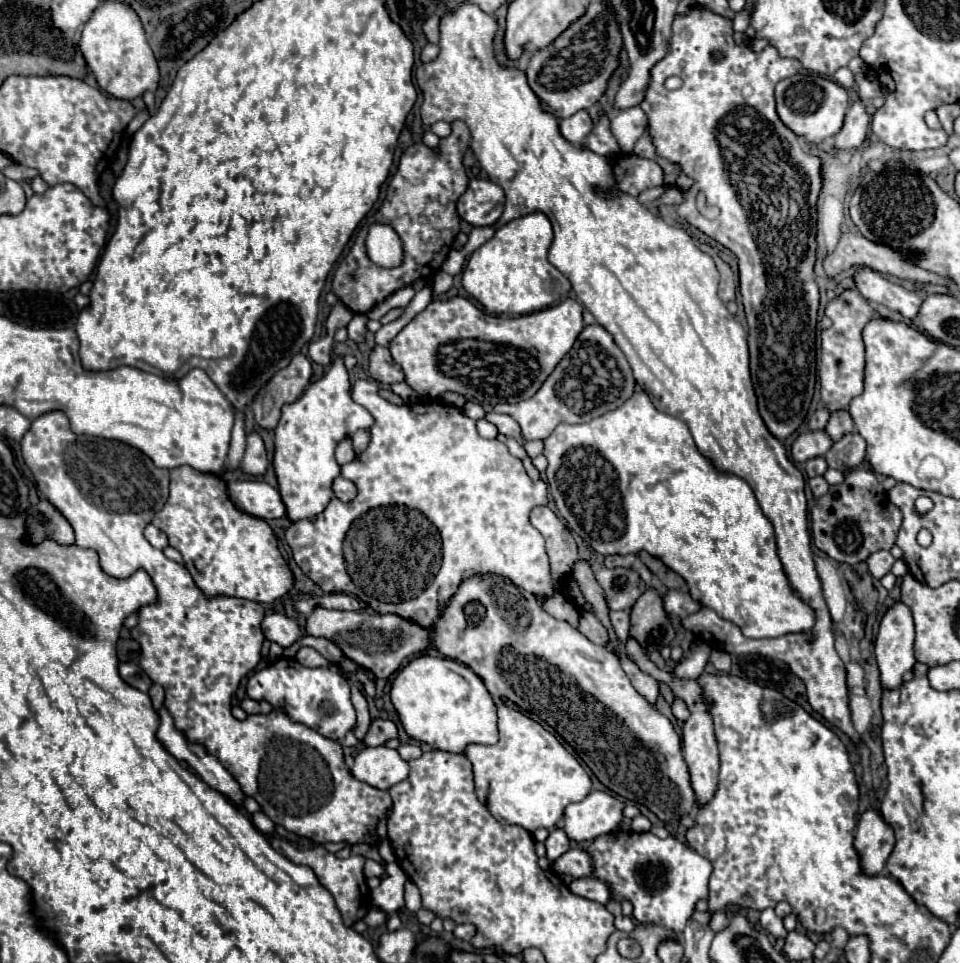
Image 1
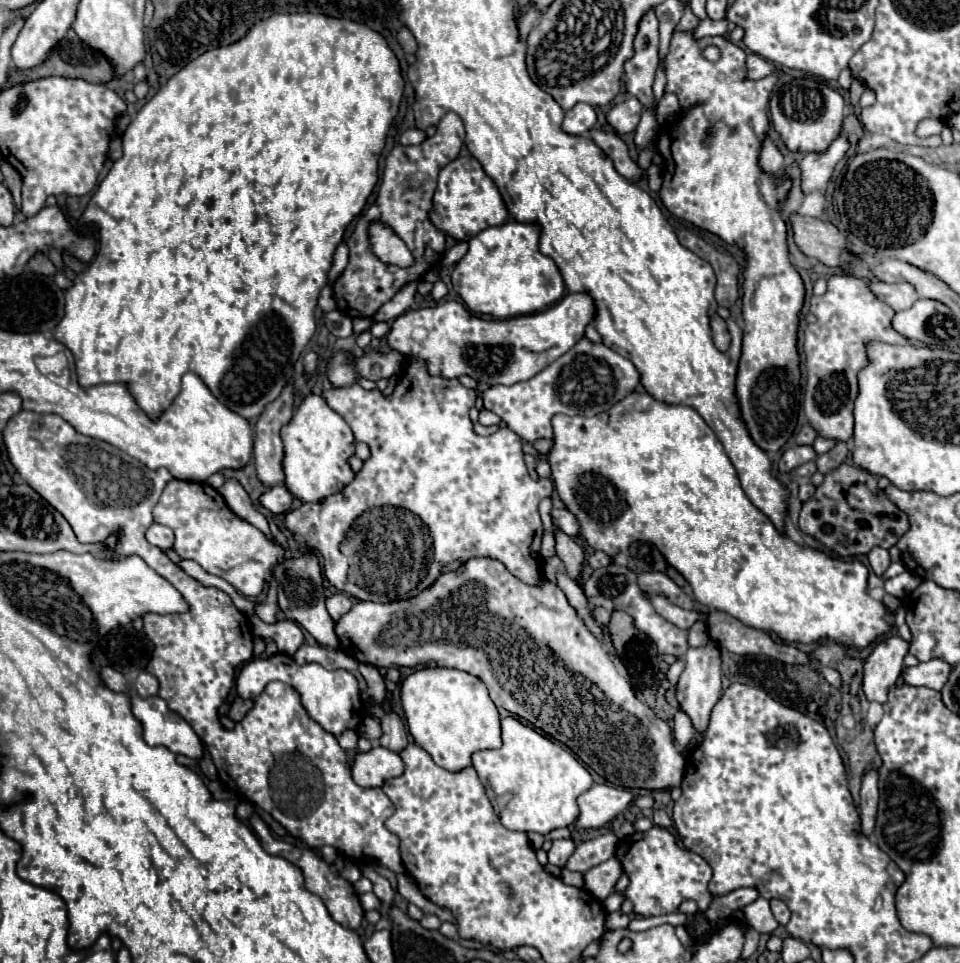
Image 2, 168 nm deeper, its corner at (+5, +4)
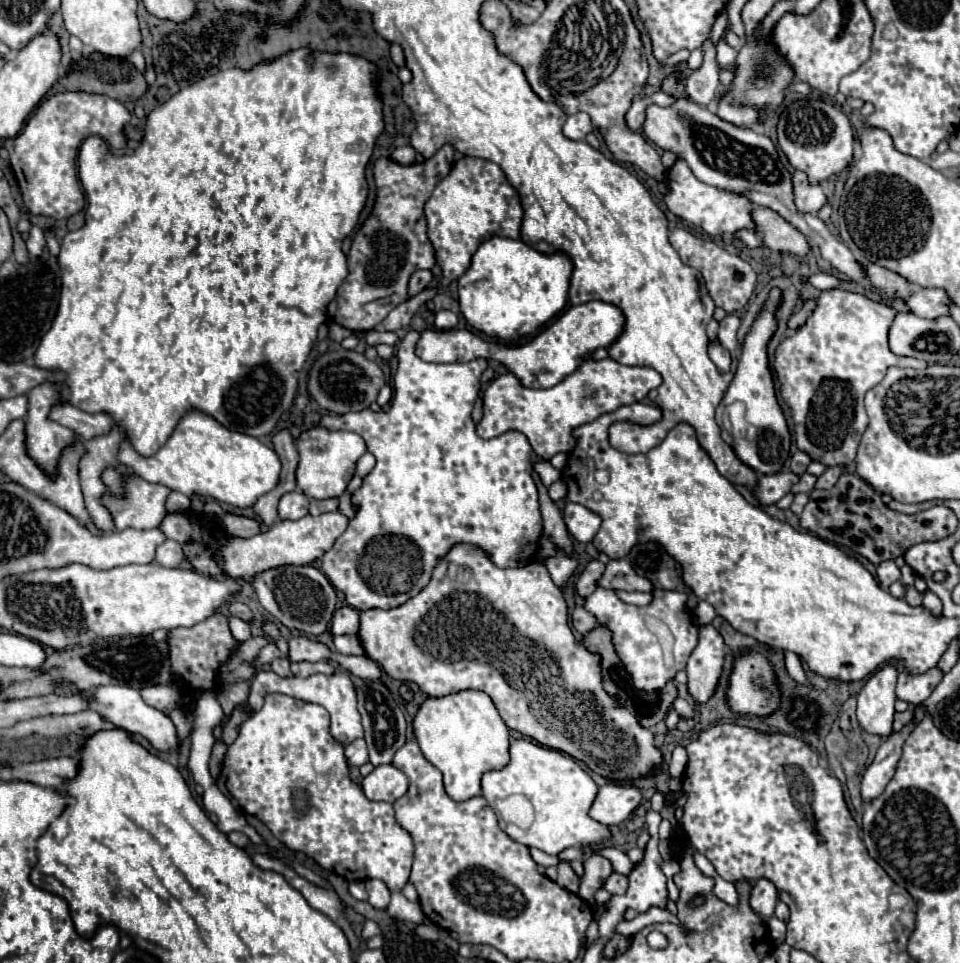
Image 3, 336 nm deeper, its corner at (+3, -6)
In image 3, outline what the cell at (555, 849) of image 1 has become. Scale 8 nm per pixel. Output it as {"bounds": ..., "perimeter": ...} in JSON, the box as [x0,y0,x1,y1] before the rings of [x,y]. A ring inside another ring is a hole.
{"bounds":[556,862,580,894],"perimeter":[[[560,862],[558,866],[558,880],[556,880],[562,888],[566,888],[566,892],[576,894],[578,886],[580,886],[580,878],[576,876],[576,872],[572,870],[572,866],[568,862]]]}

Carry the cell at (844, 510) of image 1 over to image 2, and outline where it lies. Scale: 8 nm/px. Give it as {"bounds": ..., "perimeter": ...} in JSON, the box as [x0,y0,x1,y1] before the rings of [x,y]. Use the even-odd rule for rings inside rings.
{"bounds":[800,464,908,558],"perimeter":[[[842,464],[832,470],[818,486],[816,494],[804,502],[800,528],[804,534],[816,538],[828,554],[852,558],[868,554],[874,546],[894,546],[908,530],[908,516],[898,510],[882,490],[878,490],[876,476],[856,464]]]}

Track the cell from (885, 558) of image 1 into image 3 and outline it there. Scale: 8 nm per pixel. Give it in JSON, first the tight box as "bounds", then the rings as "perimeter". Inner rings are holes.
{"bounds":[878,560,900,588],"perimeter":[[[886,560],[878,564],[878,580],[882,588],[888,588],[892,582],[900,580],[900,568],[894,564],[894,560]]]}

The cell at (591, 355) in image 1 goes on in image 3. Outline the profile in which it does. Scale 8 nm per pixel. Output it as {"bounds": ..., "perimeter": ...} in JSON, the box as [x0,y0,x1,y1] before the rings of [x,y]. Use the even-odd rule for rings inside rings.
{"bounds":[478,358,662,460],"perimeter":[[[612,358],[584,362],[574,374],[564,378],[552,388],[526,388],[512,374],[506,372],[494,378],[484,390],[484,416],[478,422],[478,436],[496,438],[506,430],[518,430],[526,434],[532,450],[550,460],[558,452],[570,452],[574,448],[574,430],[582,424],[594,422],[598,416],[616,410],[624,404],[634,404],[646,398],[646,394],[662,384],[662,376],[652,368],[624,366]]]}

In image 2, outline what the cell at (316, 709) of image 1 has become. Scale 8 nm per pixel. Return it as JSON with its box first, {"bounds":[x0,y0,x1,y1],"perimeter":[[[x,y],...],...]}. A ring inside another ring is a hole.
{"bounds":[236,654,364,736],"perimeter":[[[274,654],[270,658],[254,658],[246,662],[238,670],[236,678],[236,690],[240,698],[258,698],[266,684],[270,682],[284,682],[292,686],[302,700],[302,706],[306,708],[308,716],[316,720],[324,730],[328,730],[334,736],[340,736],[344,730],[354,730],[364,720],[364,706],[358,696],[358,682],[348,670],[326,670],[320,664],[304,664],[298,666],[292,656],[288,654]]]}

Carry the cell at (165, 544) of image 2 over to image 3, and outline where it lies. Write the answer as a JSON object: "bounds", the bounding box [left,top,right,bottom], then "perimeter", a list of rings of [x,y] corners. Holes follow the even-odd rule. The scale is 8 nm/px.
{"bounds":[154,540,186,568],"perimeter":[[[166,540],[164,544],[160,544],[160,546],[156,548],[156,560],[154,560],[154,562],[160,564],[160,566],[178,568],[184,558],[186,558],[186,556],[184,556],[182,546],[180,546],[178,542],[174,542],[174,540]]]}

